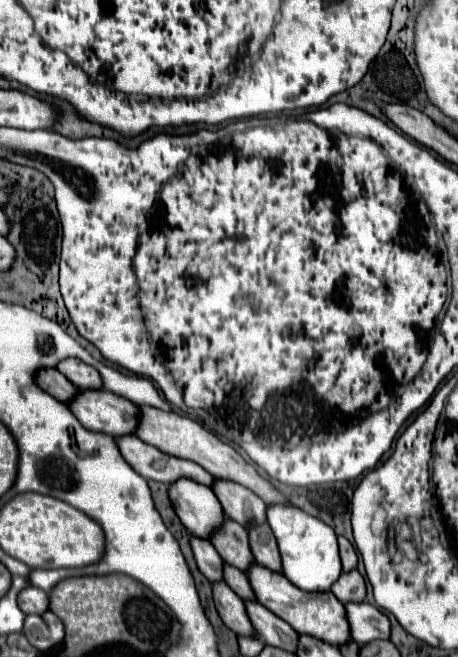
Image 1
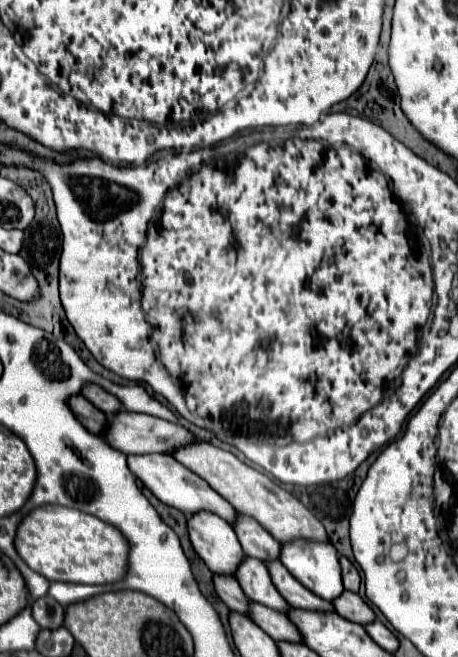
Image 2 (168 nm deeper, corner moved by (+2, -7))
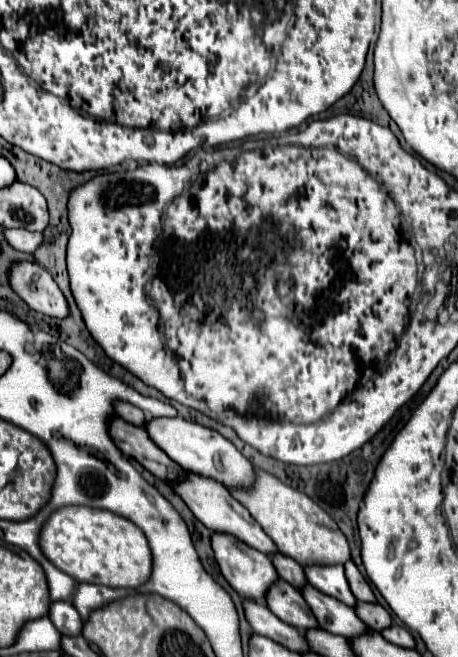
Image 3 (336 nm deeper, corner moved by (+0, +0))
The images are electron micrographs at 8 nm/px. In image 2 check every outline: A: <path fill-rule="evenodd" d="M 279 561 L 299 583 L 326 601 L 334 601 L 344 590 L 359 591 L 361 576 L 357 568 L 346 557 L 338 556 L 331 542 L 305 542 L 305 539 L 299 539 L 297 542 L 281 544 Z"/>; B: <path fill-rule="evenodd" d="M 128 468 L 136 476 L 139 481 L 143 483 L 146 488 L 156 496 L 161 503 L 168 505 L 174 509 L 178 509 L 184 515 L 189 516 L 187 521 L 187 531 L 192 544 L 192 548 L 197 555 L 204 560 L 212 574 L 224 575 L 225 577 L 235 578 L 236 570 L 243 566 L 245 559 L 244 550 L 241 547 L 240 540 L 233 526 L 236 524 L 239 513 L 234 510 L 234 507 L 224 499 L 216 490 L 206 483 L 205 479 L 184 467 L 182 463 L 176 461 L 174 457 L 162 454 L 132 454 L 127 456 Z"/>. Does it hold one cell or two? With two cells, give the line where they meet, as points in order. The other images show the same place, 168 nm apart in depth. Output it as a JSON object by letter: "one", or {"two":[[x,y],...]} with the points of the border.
{"A":{"two":[[339,556],[338,562],[344,589]]},"B":{"two":[[189,516],[198,511],[209,511],[217,514],[232,526]]}}

